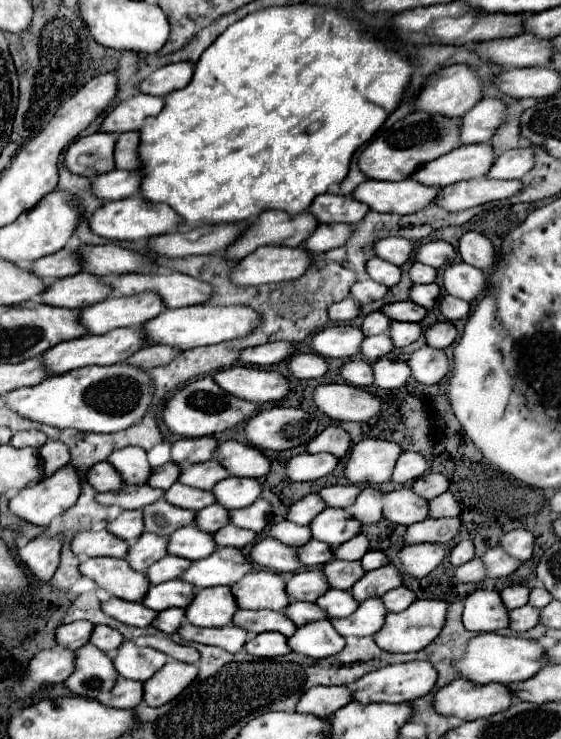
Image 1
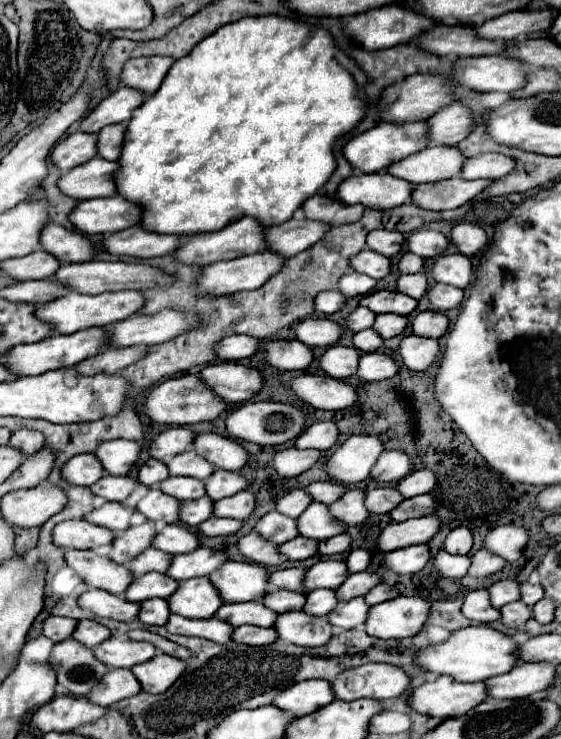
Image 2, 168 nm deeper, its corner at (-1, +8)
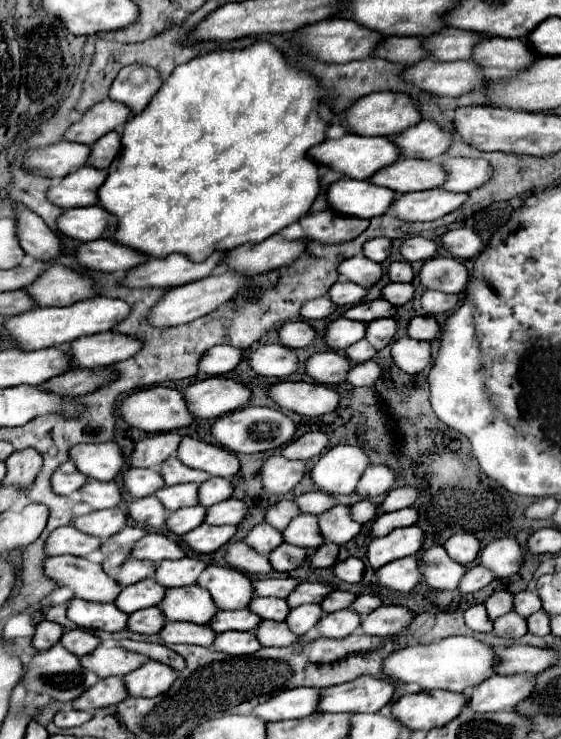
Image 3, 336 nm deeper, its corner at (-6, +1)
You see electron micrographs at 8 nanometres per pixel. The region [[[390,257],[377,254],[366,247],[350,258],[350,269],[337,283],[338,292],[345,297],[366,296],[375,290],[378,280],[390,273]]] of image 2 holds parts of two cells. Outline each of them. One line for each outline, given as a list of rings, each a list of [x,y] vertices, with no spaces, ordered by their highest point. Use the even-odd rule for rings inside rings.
[[[366,247],[350,258],[350,269],[375,280],[382,280],[390,273],[390,257],[377,254]]]
[[[349,271],[339,279],[337,283],[338,292],[344,294],[345,297],[366,296],[371,291],[375,290],[377,280],[370,278],[359,272]]]

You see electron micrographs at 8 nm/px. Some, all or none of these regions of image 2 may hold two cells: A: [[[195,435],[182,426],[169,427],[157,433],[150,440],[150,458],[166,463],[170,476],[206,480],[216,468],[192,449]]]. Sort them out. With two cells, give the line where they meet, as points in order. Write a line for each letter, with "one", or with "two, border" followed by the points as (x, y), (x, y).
A: two, border (192, 449), (177, 453), (166, 463)

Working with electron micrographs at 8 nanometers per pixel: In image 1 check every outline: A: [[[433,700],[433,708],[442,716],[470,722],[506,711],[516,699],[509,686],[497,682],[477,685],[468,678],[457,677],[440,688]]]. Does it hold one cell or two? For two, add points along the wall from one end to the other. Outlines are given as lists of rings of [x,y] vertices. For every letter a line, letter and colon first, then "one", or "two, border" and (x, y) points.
A: one

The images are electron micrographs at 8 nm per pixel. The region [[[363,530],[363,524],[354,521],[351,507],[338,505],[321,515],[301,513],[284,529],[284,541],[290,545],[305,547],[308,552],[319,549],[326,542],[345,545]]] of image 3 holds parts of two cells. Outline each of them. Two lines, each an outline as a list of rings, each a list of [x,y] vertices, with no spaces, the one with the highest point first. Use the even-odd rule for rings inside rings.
[[[341,504],[318,515],[318,523],[324,539],[339,546],[350,542],[363,530],[363,524],[352,519],[351,507]]]
[[[301,513],[294,517],[288,527],[284,529],[283,535],[286,543],[305,547],[308,552],[319,549],[327,542],[320,532],[318,516],[311,515],[311,513]]]

